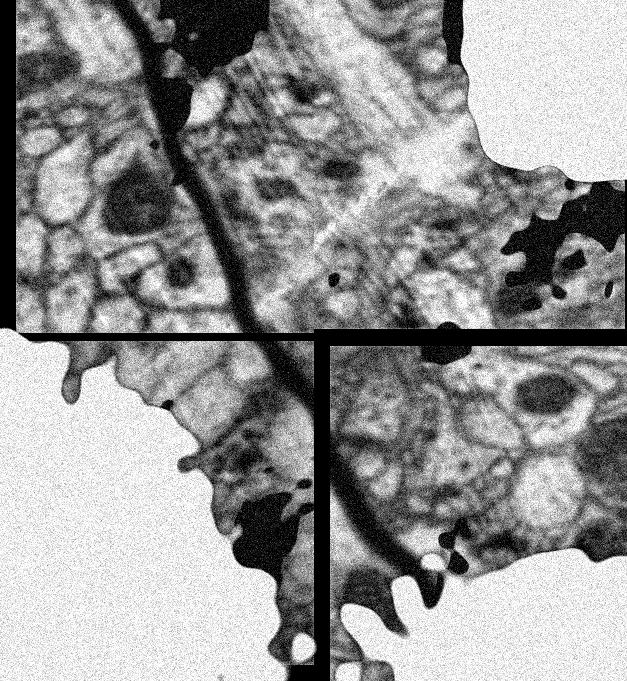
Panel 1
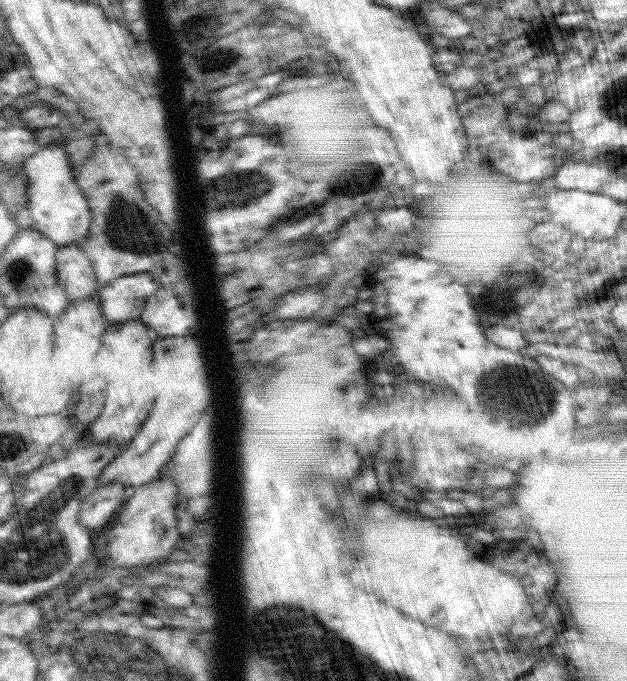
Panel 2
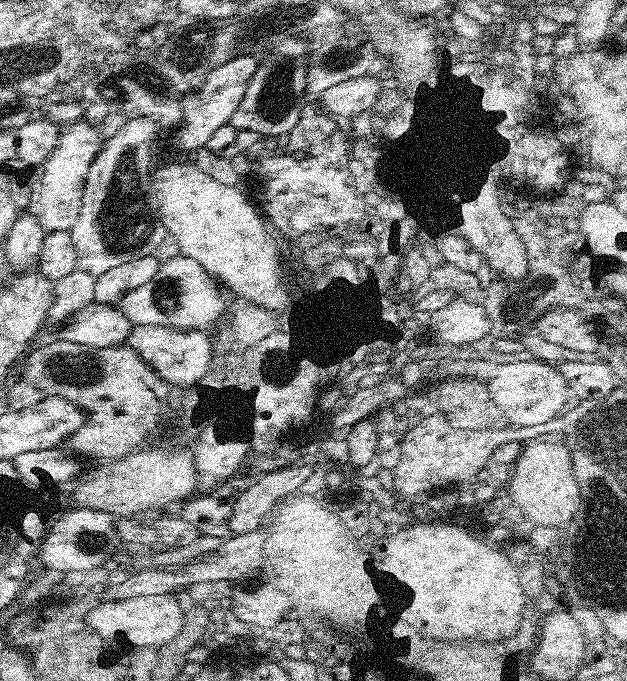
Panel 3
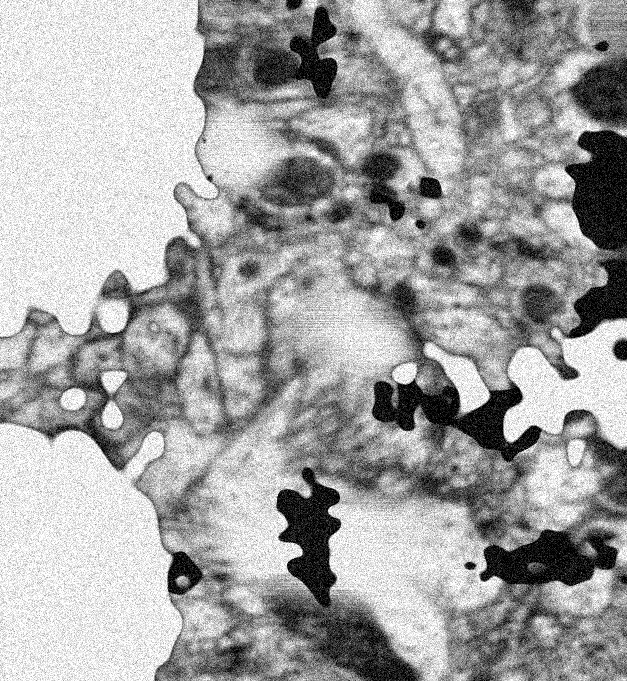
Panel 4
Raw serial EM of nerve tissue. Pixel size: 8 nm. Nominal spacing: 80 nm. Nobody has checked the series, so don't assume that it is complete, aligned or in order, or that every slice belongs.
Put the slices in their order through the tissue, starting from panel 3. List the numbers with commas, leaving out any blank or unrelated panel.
3, 1, 2, 4

